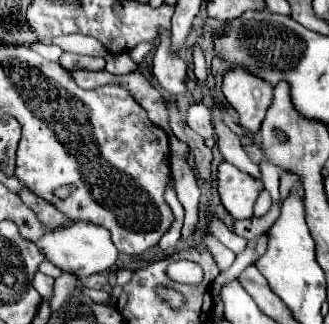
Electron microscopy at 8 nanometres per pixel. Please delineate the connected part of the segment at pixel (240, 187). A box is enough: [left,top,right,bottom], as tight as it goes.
[218,162,264,218]

